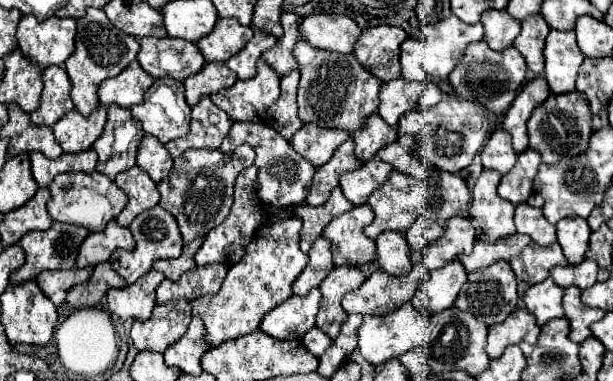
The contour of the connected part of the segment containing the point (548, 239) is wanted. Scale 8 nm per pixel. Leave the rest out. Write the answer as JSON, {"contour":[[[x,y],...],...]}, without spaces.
{"contour":[[[528,204],[516,206],[514,222],[518,234],[528,234],[542,248],[548,248],[556,242],[556,226],[552,226],[538,208],[532,208]]]}

